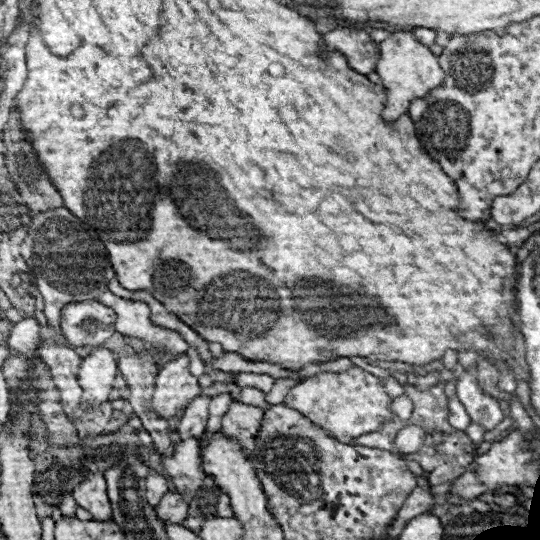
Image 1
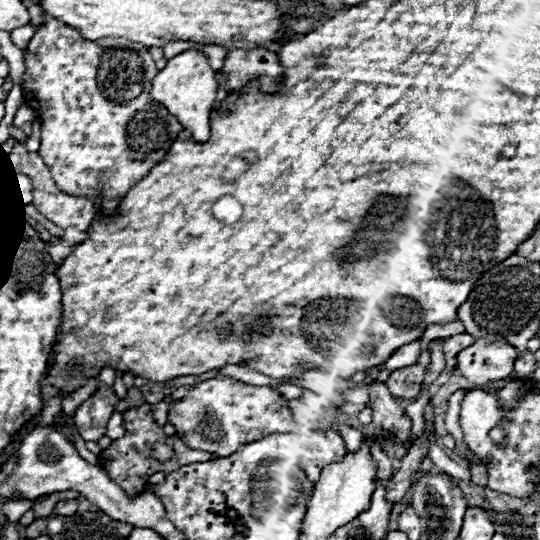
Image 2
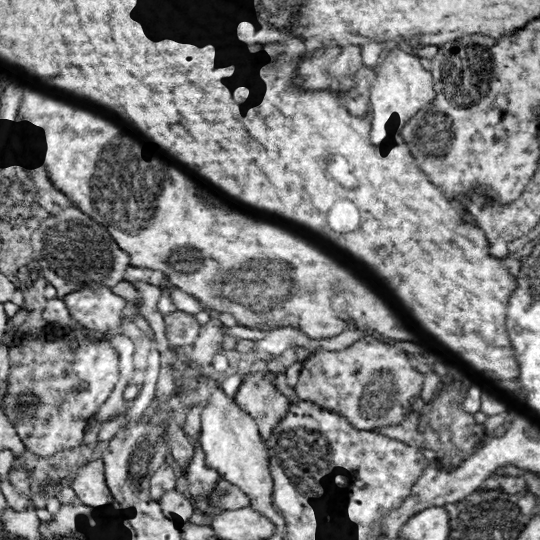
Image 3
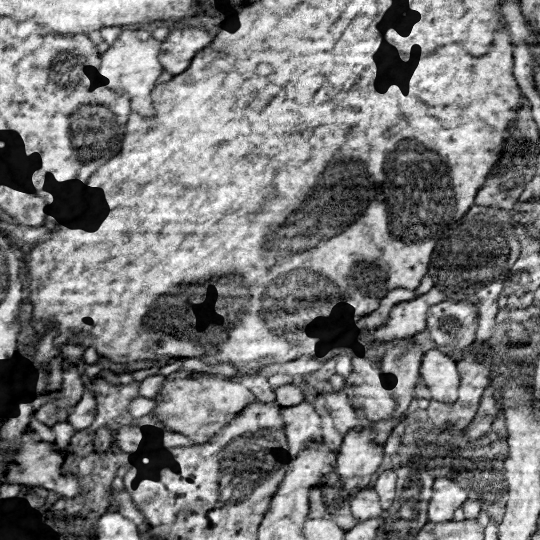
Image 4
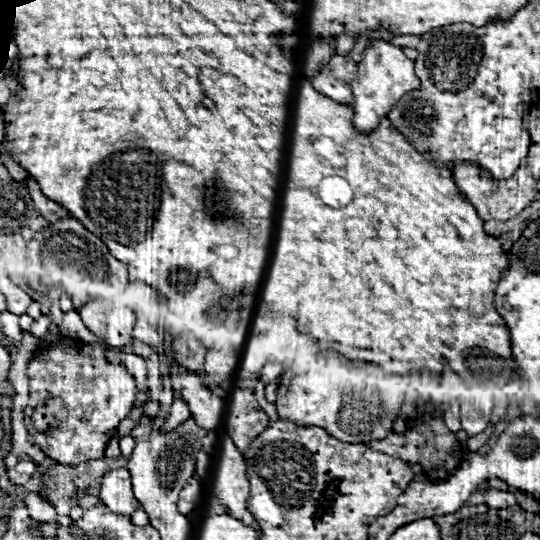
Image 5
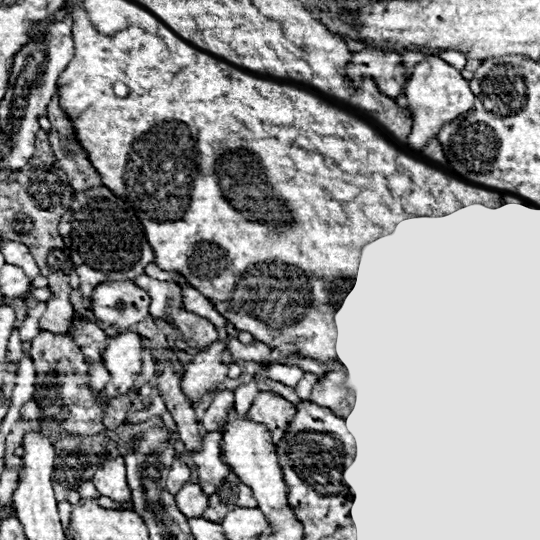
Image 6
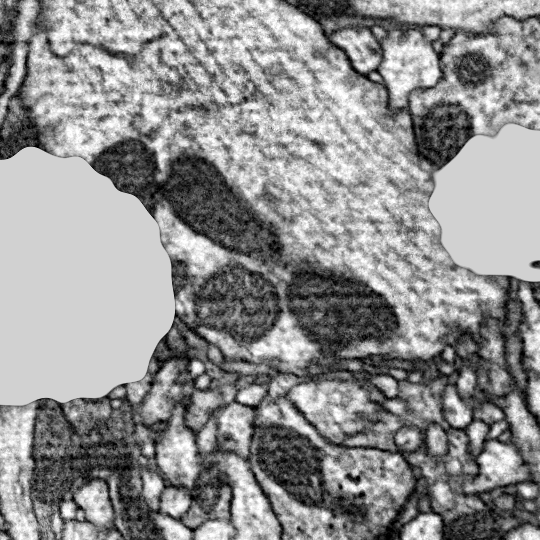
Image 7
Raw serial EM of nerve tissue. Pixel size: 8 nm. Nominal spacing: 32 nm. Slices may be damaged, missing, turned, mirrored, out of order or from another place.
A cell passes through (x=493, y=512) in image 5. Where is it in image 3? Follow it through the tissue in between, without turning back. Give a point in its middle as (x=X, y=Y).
(x=491, y=522)

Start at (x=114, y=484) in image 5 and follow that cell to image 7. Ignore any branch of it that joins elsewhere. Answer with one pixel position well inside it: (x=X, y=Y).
(x=93, y=499)

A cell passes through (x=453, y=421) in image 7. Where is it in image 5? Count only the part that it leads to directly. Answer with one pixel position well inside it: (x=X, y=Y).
(x=453, y=418)

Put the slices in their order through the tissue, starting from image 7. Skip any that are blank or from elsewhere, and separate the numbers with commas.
7, 4, 1, 6, 2, 3, 5

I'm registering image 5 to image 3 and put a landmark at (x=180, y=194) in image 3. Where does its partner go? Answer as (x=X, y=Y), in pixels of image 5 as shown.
(x=182, y=210)

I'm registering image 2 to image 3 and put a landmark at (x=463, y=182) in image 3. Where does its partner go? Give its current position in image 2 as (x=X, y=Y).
(x=113, y=173)

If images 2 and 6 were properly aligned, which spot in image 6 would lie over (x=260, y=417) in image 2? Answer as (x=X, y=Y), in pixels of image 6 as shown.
(x=342, y=396)

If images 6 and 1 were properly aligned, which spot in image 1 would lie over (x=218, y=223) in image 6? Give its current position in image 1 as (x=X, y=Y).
(x=180, y=242)

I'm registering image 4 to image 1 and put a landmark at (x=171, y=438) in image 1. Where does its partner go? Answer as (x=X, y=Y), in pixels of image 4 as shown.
(x=368, y=438)

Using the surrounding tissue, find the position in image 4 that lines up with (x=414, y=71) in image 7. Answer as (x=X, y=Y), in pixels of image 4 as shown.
(x=125, y=71)

